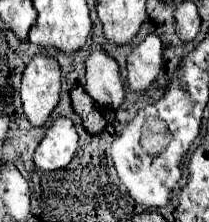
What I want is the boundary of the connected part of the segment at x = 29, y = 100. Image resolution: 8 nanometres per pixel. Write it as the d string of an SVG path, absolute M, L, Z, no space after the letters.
M36 55L22 73L24 115L34 127L42 127L60 101L60 67L54 59Z

